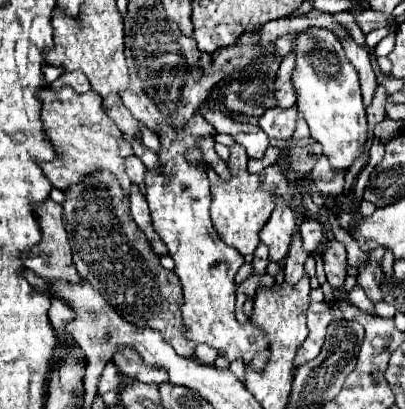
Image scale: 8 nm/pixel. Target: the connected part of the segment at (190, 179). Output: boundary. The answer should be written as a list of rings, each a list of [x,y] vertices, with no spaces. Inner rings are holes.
[[[199,111],[187,121],[185,127],[159,127],[161,151],[159,167],[145,173],[145,197],[151,209],[155,231],[167,245],[169,255],[175,261],[175,273],[181,279],[185,301],[181,305],[185,339],[195,343],[205,343],[217,349],[227,361],[241,359],[253,371],[261,373],[269,361],[269,341],[261,327],[253,323],[239,323],[235,317],[235,273],[243,265],[243,257],[237,249],[227,247],[221,235],[215,231],[209,215],[211,191],[207,171],[213,169],[223,181],[231,179],[227,163],[215,153],[213,135],[217,131],[213,125],[201,117]],[[199,147],[201,161],[193,163],[187,159],[187,149]]]

